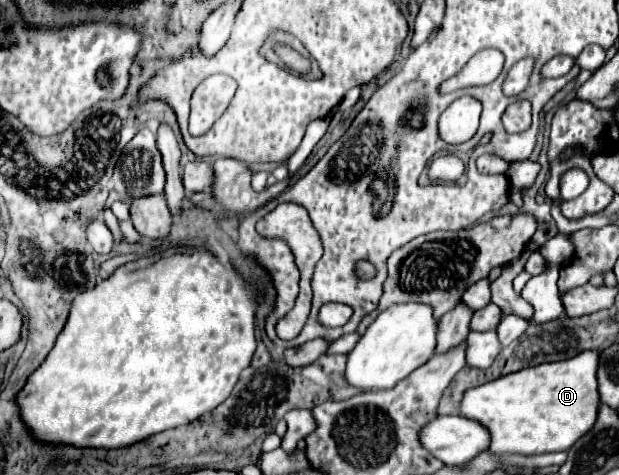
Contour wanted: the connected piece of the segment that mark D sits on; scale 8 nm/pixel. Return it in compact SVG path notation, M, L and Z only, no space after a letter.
M588 350L568 360L506 374L484 386L466 390L460 402L460 414L488 428L488 448L494 454L544 454L568 450L596 422L600 404L596 366L598 352Z

